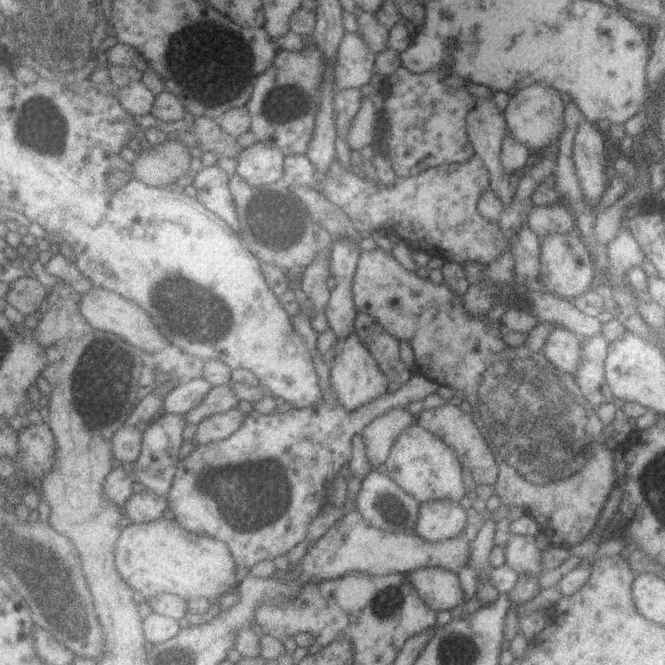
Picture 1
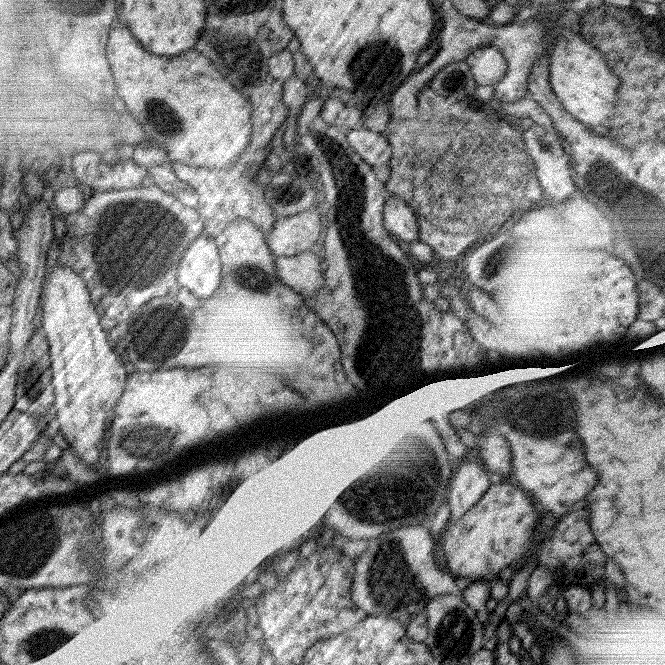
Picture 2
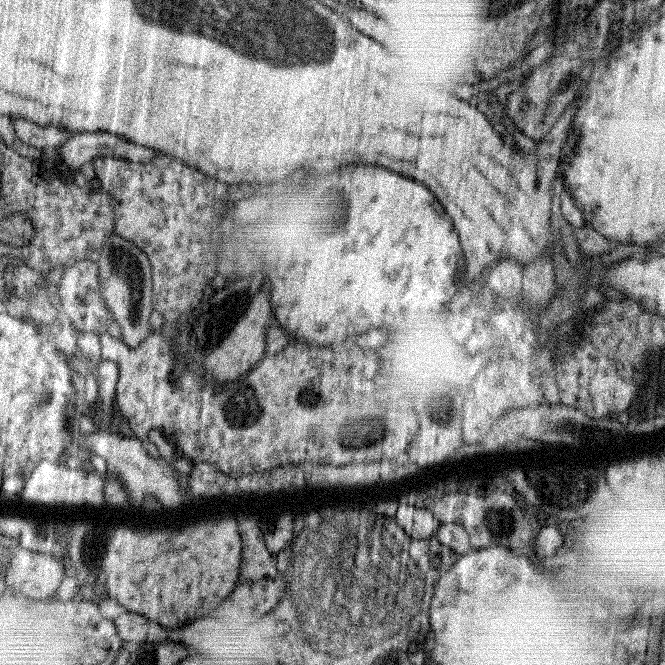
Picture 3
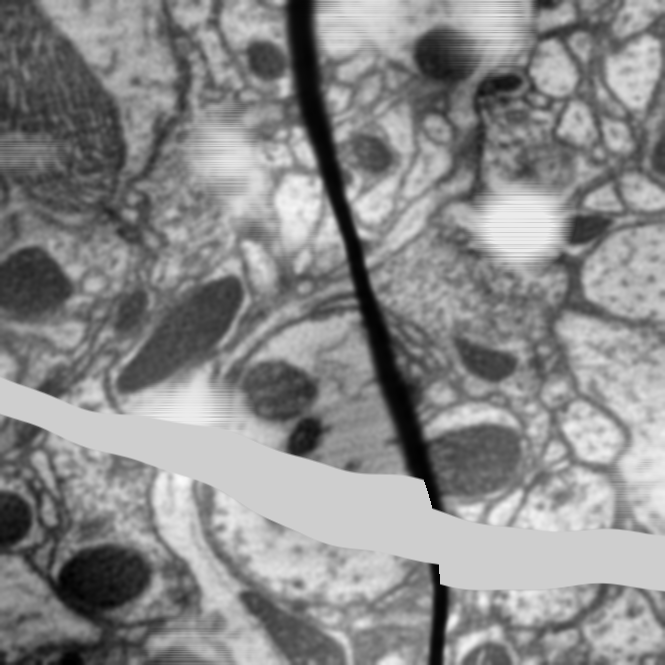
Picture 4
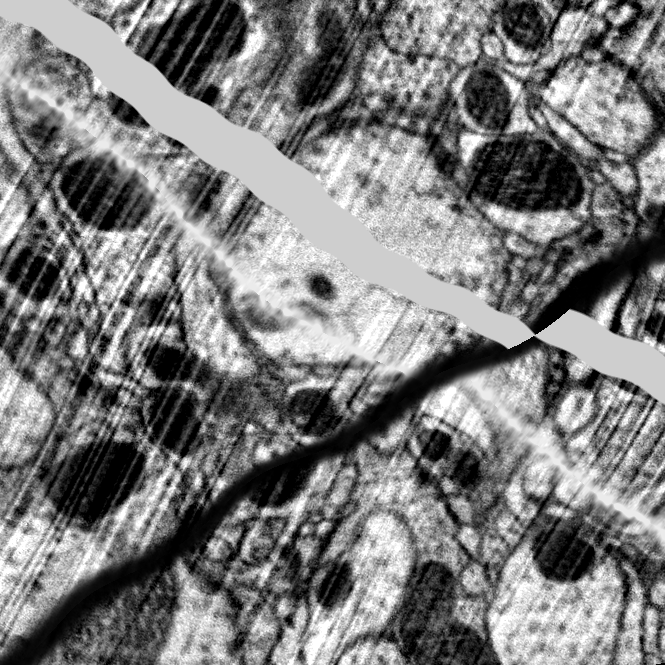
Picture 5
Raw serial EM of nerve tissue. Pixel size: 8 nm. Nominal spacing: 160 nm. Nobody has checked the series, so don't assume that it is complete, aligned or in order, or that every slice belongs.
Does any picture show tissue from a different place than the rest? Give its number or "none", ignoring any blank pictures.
1

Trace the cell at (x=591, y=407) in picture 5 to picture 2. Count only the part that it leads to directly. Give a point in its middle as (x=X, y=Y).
(x=401, y=221)

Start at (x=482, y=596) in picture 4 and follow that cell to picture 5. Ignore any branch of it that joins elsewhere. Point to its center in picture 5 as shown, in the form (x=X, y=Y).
(x=560, y=126)

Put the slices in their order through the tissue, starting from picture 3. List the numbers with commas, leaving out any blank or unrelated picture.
3, 2, 5, 4

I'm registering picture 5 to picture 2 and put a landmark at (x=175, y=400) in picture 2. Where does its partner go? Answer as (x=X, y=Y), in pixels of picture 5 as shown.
(x=313, y=344)

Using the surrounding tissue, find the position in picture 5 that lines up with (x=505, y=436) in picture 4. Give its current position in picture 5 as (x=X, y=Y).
(x=583, y=193)

